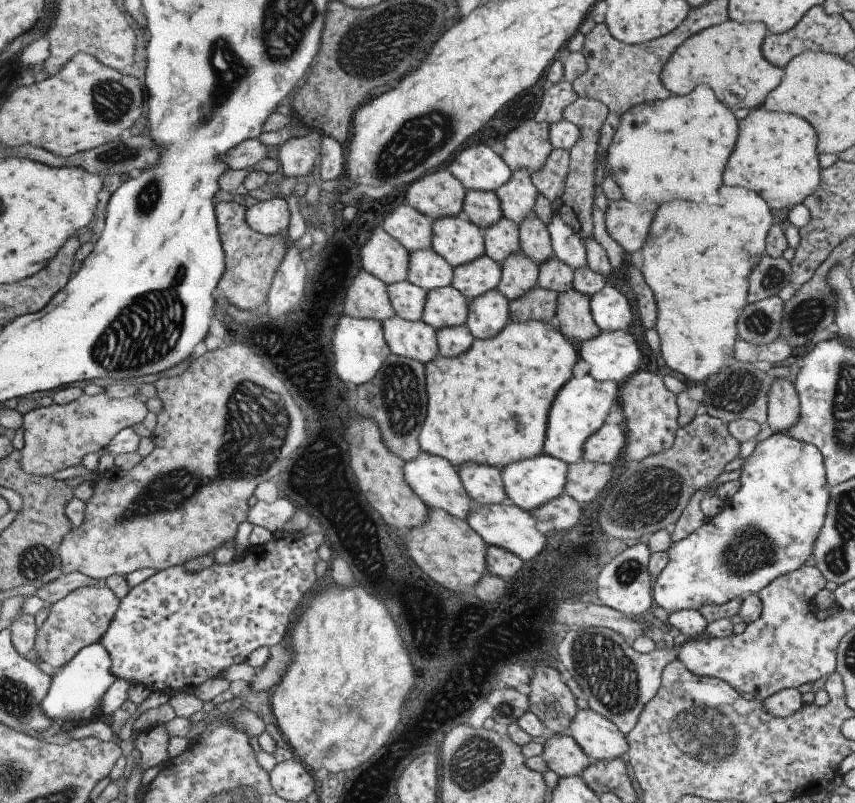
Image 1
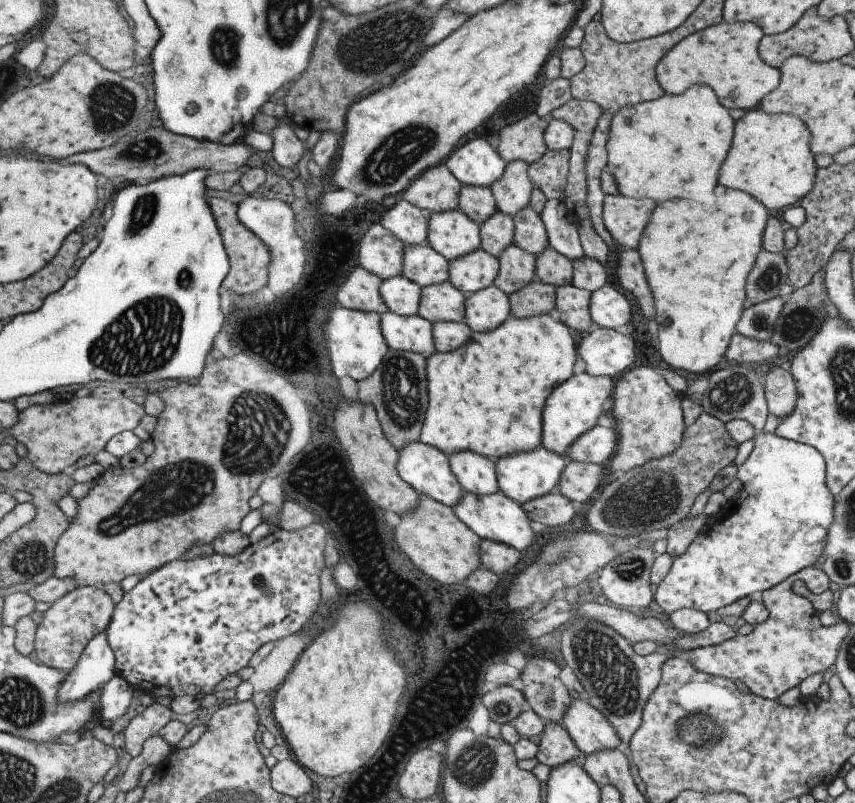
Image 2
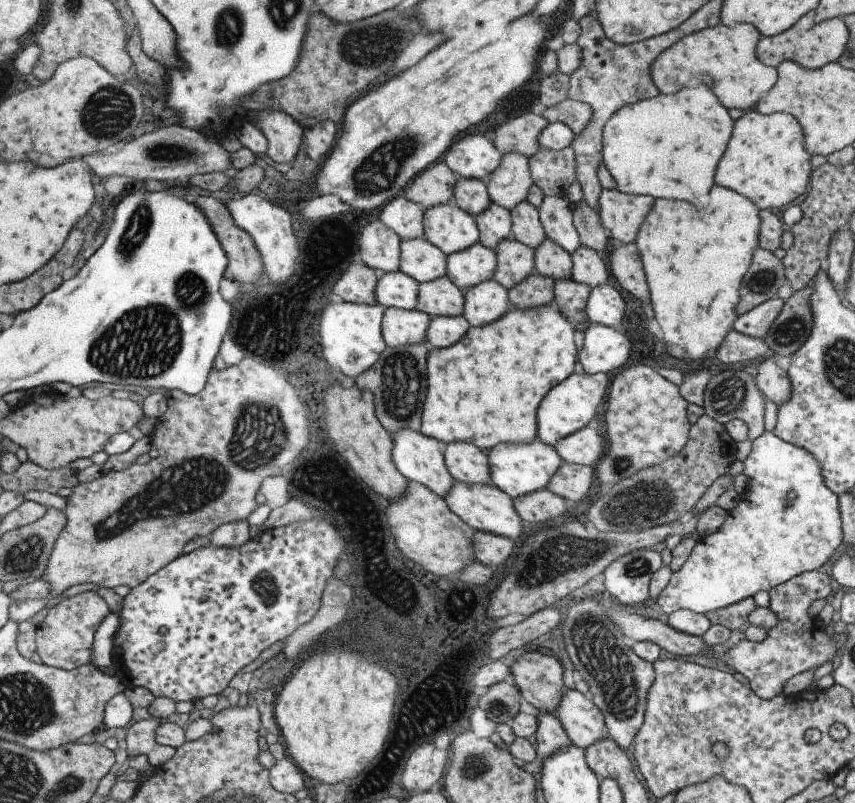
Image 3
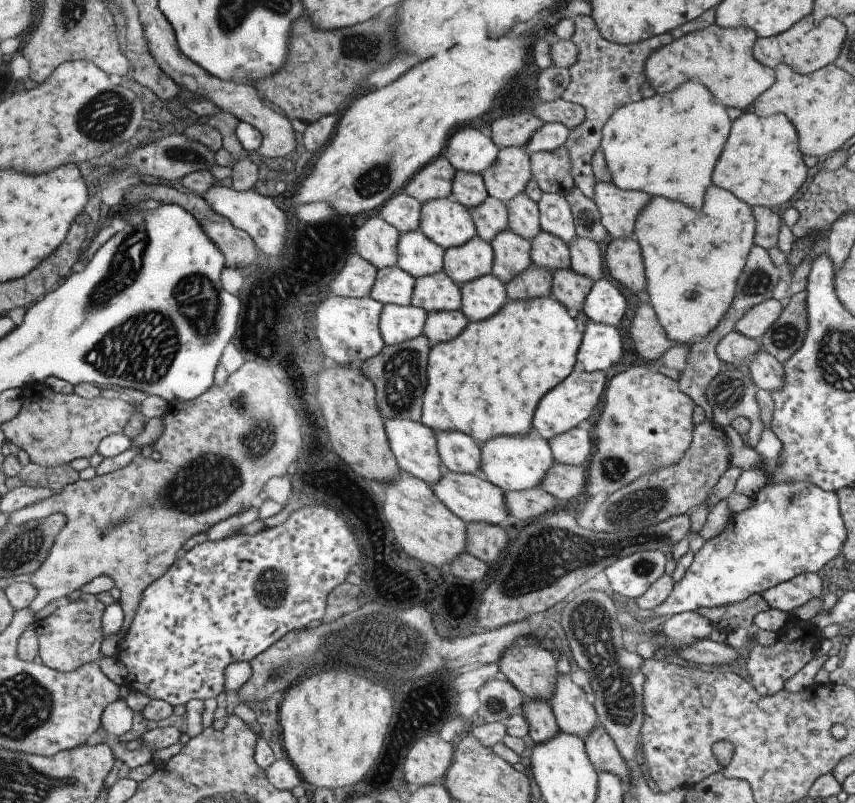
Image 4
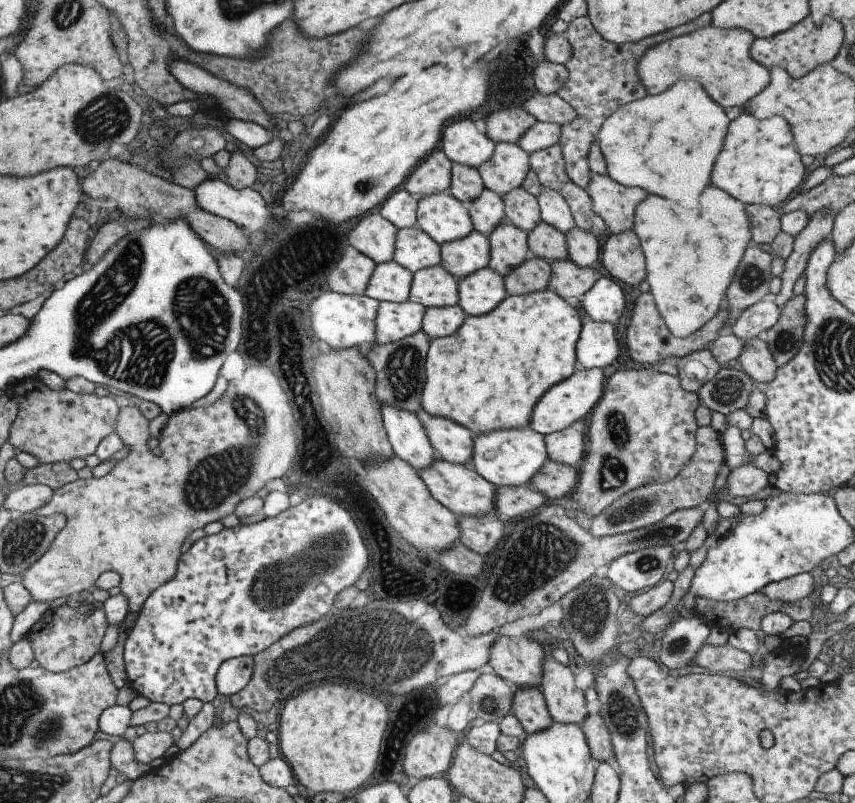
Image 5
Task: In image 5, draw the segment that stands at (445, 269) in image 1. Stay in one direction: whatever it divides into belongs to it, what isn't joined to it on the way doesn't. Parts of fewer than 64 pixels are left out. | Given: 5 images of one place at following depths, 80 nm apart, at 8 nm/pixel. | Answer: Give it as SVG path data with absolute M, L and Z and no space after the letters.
M417 226L397 229L392 260L412 274L423 267L439 263L440 248Z

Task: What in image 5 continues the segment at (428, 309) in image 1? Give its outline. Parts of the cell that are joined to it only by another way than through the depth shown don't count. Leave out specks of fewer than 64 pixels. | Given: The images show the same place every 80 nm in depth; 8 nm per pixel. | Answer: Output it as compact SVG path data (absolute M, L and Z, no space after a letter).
M441 265L423 267L412 272L408 299L424 307L448 307L457 305L457 280Z

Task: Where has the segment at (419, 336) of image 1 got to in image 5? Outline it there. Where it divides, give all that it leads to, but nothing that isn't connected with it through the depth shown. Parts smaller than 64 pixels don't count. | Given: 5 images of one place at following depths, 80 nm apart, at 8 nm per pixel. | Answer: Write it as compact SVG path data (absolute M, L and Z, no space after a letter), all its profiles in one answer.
M409 299L400 303L379 301L375 313L374 342L384 345L408 337L420 329L424 306Z

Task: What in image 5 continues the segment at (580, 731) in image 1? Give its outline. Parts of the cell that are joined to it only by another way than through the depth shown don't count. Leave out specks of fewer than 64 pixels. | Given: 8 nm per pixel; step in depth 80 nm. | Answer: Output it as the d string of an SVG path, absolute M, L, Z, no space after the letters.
M549 654L542 658L539 690L551 720L580 726L580 722L586 719L588 713L583 702L582 690L575 687L573 675L567 665L561 665Z

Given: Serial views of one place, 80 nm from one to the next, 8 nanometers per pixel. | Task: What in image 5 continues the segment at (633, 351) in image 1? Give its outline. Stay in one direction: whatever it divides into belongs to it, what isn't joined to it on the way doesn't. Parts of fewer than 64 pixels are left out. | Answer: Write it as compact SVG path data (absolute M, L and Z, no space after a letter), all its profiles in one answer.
M583 322L575 346L576 360L584 369L603 369L619 354L614 325L608 322Z

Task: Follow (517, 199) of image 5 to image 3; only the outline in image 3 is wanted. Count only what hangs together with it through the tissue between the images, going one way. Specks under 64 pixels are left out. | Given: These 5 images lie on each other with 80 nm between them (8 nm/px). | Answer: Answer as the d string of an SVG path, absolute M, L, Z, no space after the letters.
M523 199L510 208L511 236L534 249L546 236L538 217L538 210Z

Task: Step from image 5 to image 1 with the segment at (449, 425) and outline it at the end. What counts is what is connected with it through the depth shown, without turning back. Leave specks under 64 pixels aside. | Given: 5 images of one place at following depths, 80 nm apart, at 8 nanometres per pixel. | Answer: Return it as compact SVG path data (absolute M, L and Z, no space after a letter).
M463 462L459 464L456 474L471 502L485 506L508 501L498 468Z

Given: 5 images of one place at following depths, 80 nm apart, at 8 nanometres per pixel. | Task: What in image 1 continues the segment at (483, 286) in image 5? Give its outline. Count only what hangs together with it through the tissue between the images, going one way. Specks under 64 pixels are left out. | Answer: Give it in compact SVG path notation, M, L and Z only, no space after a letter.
M495 289L468 302L465 327L474 339L494 336L509 321L508 301Z

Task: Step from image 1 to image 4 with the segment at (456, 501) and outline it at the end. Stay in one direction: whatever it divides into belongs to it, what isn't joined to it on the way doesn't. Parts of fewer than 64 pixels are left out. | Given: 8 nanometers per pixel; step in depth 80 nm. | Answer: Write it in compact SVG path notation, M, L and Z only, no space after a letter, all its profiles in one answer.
M401 417L384 418L384 429L388 438L388 445L395 457L397 466L407 475L420 478L431 486L439 477L443 468L436 451L434 432L421 421L404 419Z

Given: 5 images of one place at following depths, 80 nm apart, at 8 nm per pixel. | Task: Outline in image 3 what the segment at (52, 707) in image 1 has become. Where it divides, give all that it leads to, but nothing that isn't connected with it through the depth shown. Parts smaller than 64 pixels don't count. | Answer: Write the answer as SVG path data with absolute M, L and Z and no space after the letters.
M111 611L107 618L101 623L96 632L96 648L94 649L94 660L91 664L98 669L107 670L115 667L113 656L116 634L120 630L120 614Z

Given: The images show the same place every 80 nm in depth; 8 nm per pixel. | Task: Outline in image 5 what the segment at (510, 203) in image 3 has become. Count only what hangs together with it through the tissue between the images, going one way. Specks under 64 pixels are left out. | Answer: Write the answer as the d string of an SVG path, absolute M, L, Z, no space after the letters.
M494 143L492 155L476 169L484 188L502 196L521 186L529 170L528 154L515 143Z

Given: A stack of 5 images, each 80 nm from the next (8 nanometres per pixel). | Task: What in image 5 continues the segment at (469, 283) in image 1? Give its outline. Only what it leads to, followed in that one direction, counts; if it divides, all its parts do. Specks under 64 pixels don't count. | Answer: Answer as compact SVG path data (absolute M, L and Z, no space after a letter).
M475 229L466 237L441 243L439 248L440 265L456 280L488 266L487 237Z

